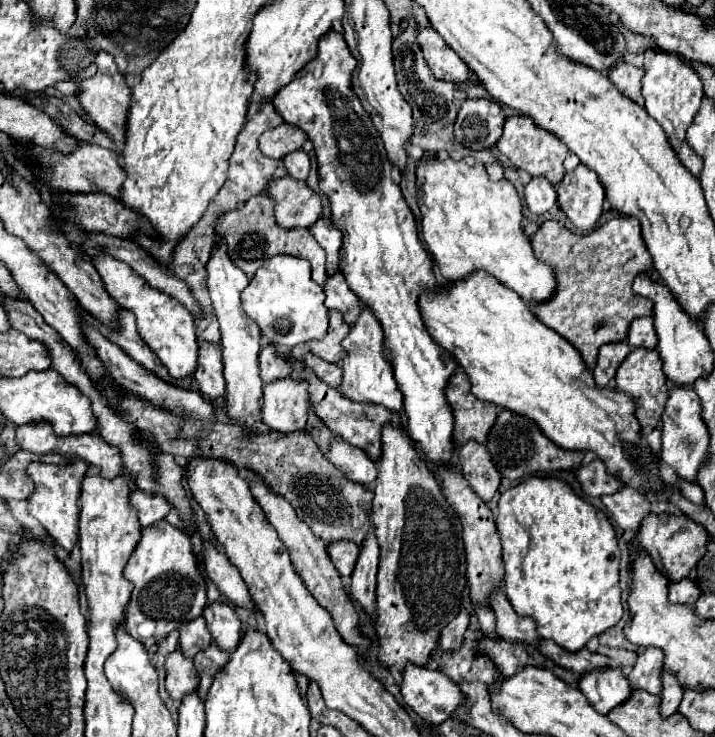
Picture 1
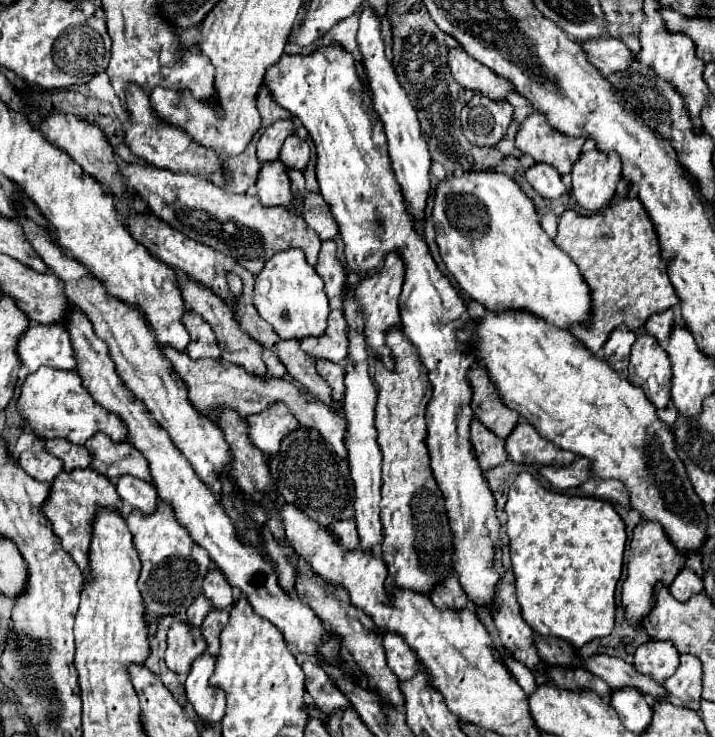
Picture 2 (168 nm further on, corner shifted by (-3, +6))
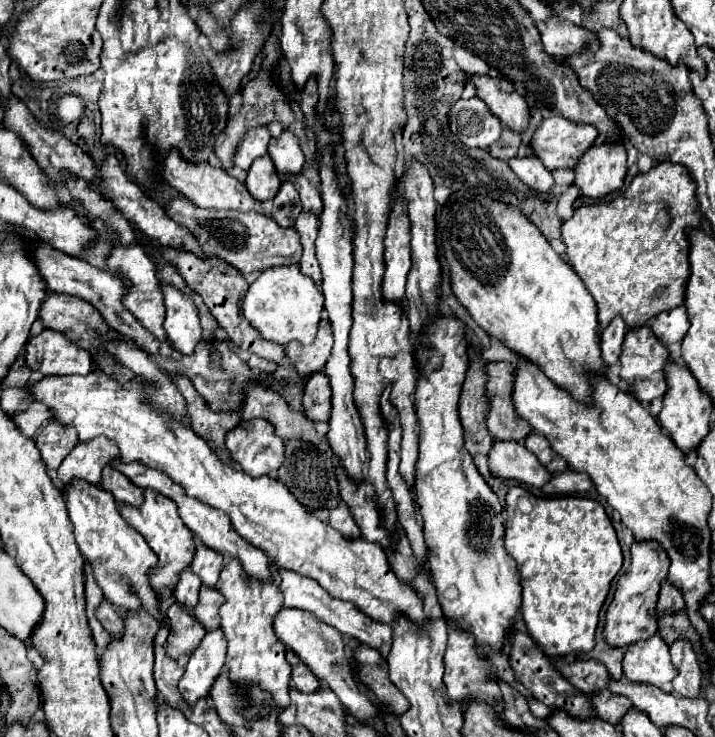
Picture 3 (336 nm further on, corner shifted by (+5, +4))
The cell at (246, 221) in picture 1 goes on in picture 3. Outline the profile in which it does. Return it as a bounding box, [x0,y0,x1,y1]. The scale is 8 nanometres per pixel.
[166,198,302,274]

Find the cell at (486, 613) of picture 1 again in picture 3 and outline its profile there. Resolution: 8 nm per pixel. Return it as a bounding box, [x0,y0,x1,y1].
[528,698,552,720]

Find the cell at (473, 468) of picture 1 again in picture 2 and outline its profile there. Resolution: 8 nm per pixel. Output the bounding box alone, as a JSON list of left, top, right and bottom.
[470,420,508,472]

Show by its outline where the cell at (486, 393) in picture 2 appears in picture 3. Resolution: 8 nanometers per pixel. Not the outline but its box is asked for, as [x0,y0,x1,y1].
[486,362,532,442]

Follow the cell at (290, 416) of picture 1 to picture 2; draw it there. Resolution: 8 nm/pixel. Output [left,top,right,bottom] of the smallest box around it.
[246,404,300,456]

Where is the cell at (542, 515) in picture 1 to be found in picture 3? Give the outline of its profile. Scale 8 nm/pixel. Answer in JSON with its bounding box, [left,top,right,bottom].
[506,486,622,656]

